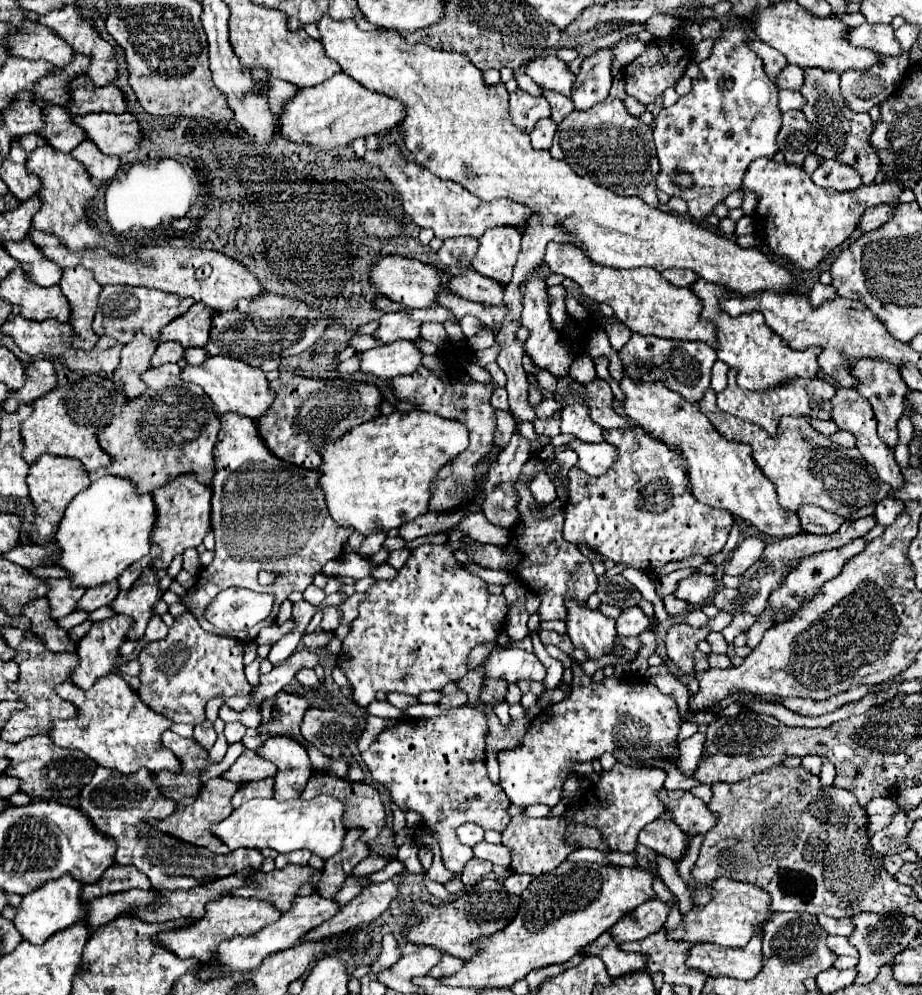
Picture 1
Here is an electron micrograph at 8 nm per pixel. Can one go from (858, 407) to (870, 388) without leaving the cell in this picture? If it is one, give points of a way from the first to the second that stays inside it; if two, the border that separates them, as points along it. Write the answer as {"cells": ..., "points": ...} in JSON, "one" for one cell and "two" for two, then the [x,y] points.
{"cells":"two","points":[[856,389],[872,405],[873,415],[875,415],[877,420],[878,436],[884,441],[884,444],[888,446],[888,448],[891,451],[893,451]]}

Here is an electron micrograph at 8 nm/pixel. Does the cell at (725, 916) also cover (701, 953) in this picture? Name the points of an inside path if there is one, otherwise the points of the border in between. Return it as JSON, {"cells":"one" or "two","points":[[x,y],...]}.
{"cells":"two","points":[[694,944],[714,943],[719,944],[721,947],[724,948],[743,948],[754,937],[755,933],[762,932]]}

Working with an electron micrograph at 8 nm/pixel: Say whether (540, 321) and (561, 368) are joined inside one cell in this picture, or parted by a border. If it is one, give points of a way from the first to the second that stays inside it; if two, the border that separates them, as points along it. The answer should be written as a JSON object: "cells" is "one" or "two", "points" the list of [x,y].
{"cells":"one","points":[[539,355],[556,360]]}

